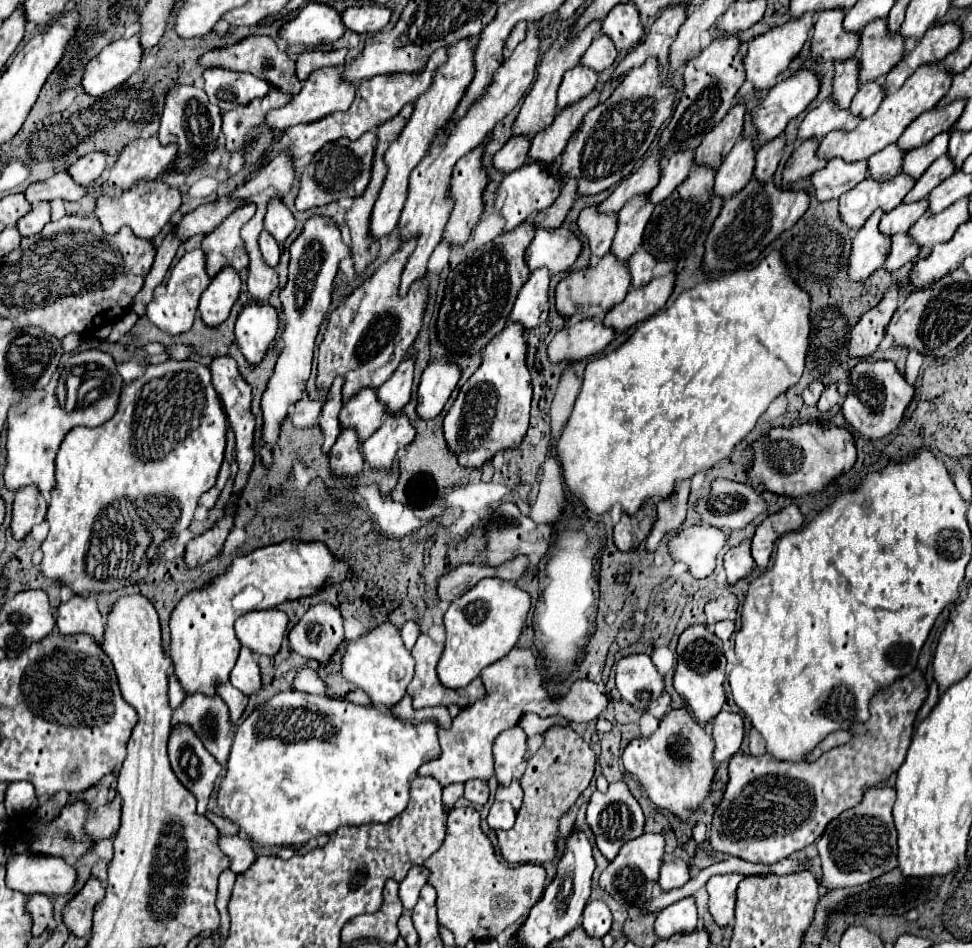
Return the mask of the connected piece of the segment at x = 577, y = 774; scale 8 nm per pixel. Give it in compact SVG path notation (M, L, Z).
M551 726L545 736L543 736L543 746L539 752L535 752L527 760L525 774L521 776L521 788L523 788L523 804L517 812L517 822L511 830L507 832L495 832L497 834L497 846L501 850L501 856L509 864L543 864L555 858L555 836L557 836L557 826L559 818L575 804L579 794L589 786L593 772L595 772L595 752L591 750L589 744L585 744L569 726Z

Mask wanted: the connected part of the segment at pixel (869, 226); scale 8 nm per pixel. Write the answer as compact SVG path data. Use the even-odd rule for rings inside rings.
M873 212L867 224L853 238L851 258L849 258L849 276L851 280L865 280L877 268L883 266L885 256L891 248L891 238L879 232L879 220L885 212Z

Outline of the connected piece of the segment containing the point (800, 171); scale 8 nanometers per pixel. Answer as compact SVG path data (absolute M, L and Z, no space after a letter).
M805 140L795 148L793 156L787 160L783 170L783 184L809 178L813 172L821 170L827 164L827 160L821 160L817 156L817 144L817 140Z

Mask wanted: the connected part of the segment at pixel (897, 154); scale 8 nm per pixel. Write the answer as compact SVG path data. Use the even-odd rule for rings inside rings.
M891 144L885 150L873 154L869 158L869 178L891 180L893 176L897 176L897 172L901 172L903 154L905 152L901 152L901 148L897 148L897 144Z

